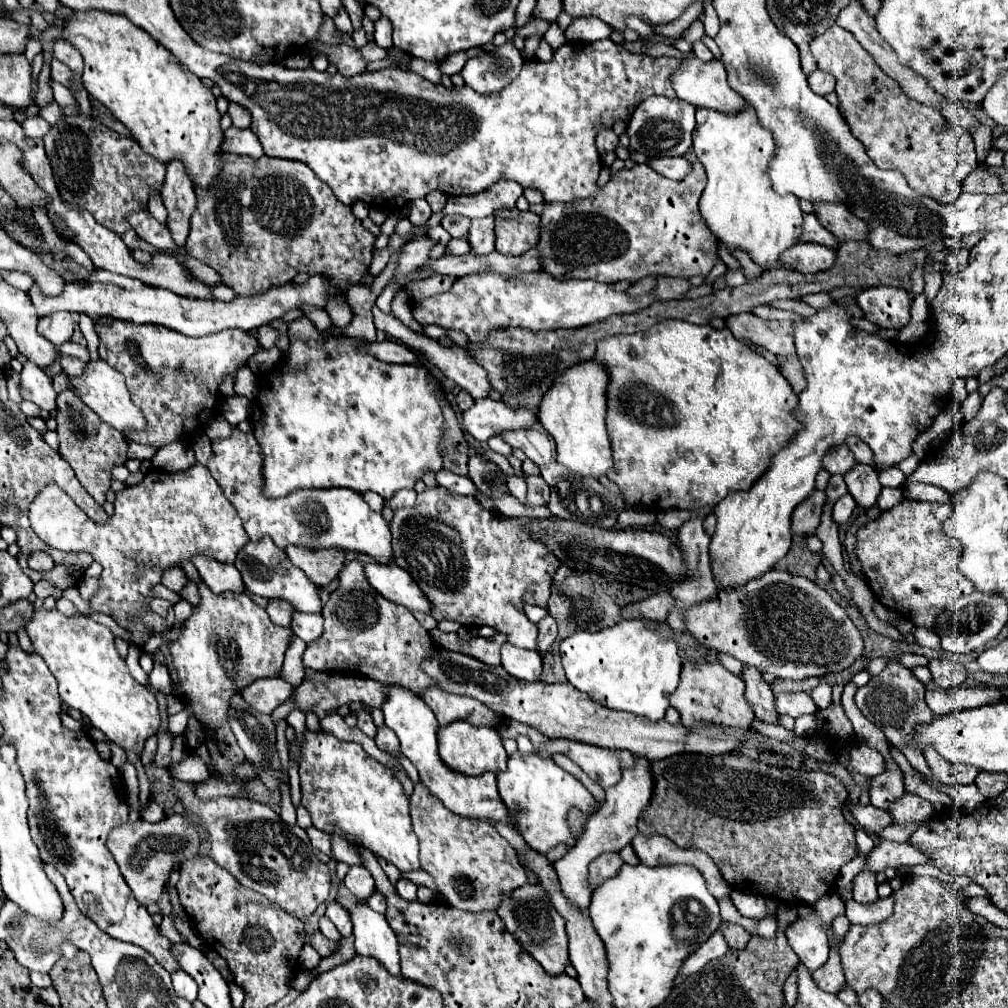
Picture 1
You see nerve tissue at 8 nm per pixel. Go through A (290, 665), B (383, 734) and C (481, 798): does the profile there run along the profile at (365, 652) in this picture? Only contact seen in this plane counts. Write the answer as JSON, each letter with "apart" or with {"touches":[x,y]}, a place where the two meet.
{"A":{"touches":[302,656]},"B":"apart","C":{"touches":[411,691]}}

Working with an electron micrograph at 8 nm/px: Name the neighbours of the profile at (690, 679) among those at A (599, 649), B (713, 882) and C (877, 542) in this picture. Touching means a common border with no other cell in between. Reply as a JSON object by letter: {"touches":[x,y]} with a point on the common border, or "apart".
{"A":{"touches":[678,684]},"B":"apart","C":"apart"}

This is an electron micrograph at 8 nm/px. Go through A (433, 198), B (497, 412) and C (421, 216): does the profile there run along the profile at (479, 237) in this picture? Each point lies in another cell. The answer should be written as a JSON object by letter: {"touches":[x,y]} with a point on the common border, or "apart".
{"A":"apart","B":"apart","C":"apart"}

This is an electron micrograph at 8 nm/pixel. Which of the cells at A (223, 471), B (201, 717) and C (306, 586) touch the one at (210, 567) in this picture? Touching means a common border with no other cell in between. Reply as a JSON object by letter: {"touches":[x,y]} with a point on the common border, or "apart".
{"A":"apart","B":{"touches":[220,593]},"C":{"touches":[240,576]}}

